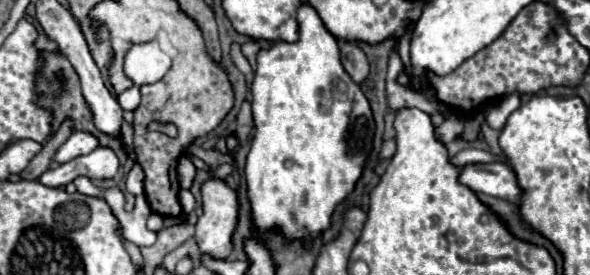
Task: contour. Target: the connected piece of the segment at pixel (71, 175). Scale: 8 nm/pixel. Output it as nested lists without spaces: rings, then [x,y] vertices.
[[[96,148],[86,156],[74,158],[66,164],[60,164],[58,168],[50,168],[40,176],[40,182],[44,186],[52,186],[52,188],[60,188],[66,186],[68,182],[72,182],[78,176],[86,176],[90,180],[96,178],[114,178],[118,172],[118,158],[110,148]]]

